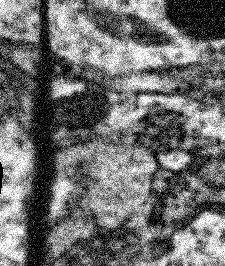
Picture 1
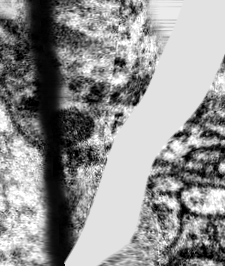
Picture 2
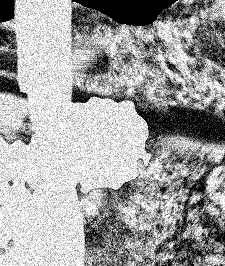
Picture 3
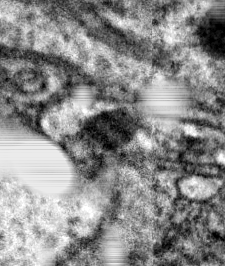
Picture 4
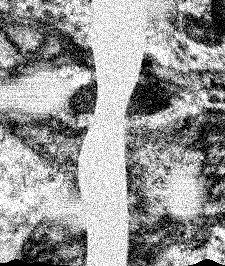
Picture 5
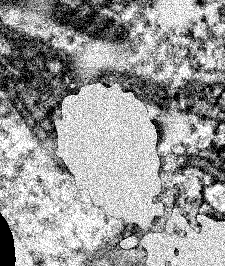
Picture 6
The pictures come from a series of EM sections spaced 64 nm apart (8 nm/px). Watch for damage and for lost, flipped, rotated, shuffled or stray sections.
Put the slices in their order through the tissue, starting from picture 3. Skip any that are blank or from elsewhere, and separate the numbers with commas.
3, 6, 2, 4, 1, 5

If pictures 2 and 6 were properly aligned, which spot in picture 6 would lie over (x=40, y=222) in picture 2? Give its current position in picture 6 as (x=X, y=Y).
(x=45, y=241)

